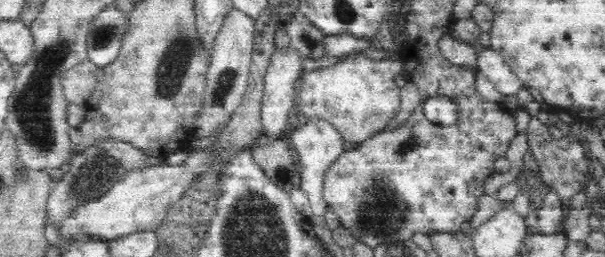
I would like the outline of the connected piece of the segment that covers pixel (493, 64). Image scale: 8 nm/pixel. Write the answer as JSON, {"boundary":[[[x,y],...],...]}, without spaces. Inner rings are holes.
{"boundary":[[[478,48],[477,55],[477,70],[491,80],[499,93],[513,95],[522,89],[521,80],[493,48]]]}

